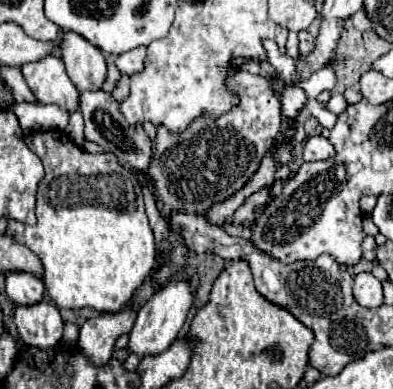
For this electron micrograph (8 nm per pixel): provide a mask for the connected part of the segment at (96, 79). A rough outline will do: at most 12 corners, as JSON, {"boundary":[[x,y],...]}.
{"boundary":[[63,32],[61,58],[79,92],[101,88],[107,64],[97,46]]}

